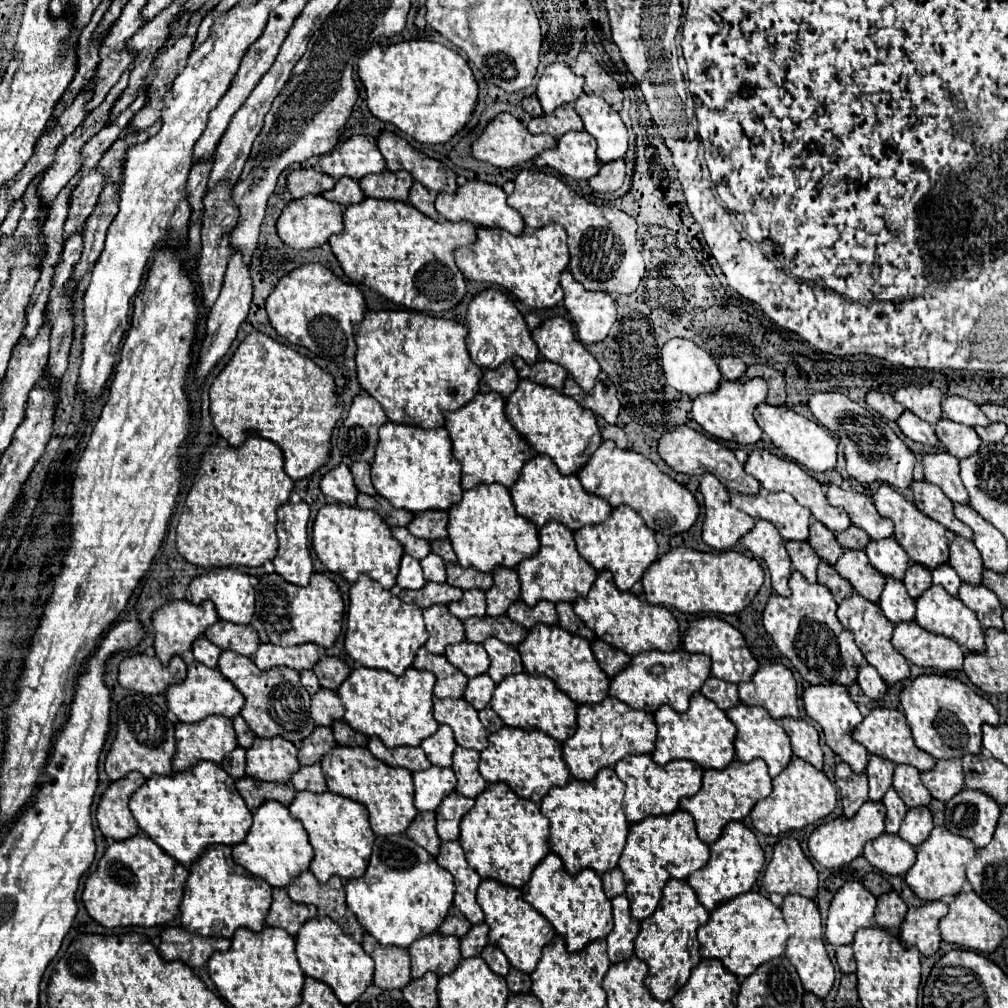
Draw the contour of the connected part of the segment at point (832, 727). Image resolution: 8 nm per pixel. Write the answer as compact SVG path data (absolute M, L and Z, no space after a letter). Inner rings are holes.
M831 684L831 686L809 686L803 694L803 702L805 702L805 710L809 714L809 718L813 718L821 728L823 728L823 734L825 734L825 742L827 746L843 760L851 766L853 772L865 772L867 768L867 760L869 760L869 752L857 744L851 734L853 730L861 724L863 716L859 712L859 708L855 706L855 702L849 698L849 692L847 688L839 686L839 684Z

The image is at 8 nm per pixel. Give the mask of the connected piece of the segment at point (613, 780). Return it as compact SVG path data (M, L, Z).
M603 768L591 784L569 780L565 786L547 792L541 802L541 812L551 822L549 846L551 852L563 860L567 872L575 874L591 868L603 874L617 866L629 832L629 824L625 824L625 814L621 810L623 794L625 784L617 778L613 768Z

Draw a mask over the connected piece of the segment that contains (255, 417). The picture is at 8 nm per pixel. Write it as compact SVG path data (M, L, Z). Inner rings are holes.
M251 332L235 350L231 362L215 378L211 390L211 416L219 434L229 446L241 446L249 436L259 436L275 442L283 450L285 472L293 480L313 476L321 466L327 464L331 452L331 436L337 420L343 414L343 406L335 394L335 380L323 372L311 358L301 356L293 348L269 338L261 332Z

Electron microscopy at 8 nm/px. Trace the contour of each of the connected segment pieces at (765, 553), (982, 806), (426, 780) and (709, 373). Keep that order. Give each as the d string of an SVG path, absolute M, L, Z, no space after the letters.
M757 520L755 528L743 536L741 546L751 552L757 560L767 564L767 570L771 574L773 590L779 596L791 596L791 590L787 586L787 580L791 576L791 560L785 550L785 542L779 536L777 528L771 528L769 522Z
M965 788L945 804L945 828L969 838L975 848L985 848L993 838L999 812L1001 808L995 800Z
M427 768L413 774L415 806L419 812L437 812L443 798L455 790L457 778L451 768Z
M673 338L663 346L661 364L667 384L683 394L717 392L723 380L713 356L683 338Z

